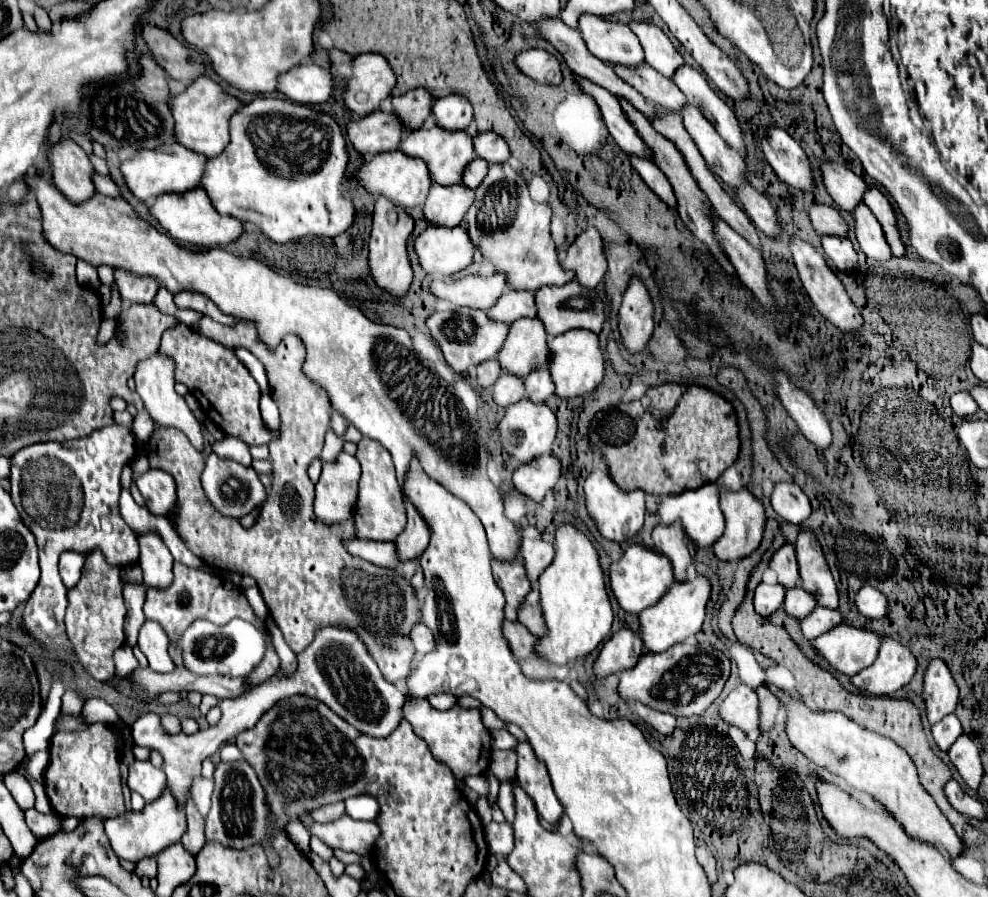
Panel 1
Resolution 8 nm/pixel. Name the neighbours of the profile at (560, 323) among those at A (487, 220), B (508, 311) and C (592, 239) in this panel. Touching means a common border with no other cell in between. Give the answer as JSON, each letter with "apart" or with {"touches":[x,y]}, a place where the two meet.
{"A":{"touches":[555,284]},"B":{"touches":[535,303]},"C":{"touches":[583,284]}}

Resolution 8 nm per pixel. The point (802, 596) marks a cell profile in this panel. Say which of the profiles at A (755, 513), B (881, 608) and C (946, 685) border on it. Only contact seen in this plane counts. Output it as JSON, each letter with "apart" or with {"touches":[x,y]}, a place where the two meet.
{"A":"apart","B":"apart","C":"apart"}

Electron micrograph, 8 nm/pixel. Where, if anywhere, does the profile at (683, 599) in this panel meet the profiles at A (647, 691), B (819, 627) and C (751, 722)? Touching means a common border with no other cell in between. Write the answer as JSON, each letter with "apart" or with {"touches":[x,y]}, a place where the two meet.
{"A":{"touches":[670,647]},"B":"apart","C":"apart"}

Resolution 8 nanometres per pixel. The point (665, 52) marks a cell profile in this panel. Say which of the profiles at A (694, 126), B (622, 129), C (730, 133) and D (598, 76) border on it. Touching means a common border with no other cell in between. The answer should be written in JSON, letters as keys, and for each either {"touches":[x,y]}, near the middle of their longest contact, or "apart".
{"A":"apart","B":"apart","C":{"touches":[676,69]},"D":"apart"}

